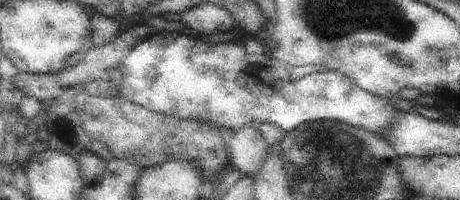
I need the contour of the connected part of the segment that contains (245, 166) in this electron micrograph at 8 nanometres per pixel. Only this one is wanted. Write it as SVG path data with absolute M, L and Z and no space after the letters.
M244 125L235 132L229 154L242 176L254 177L267 161L268 144L256 125Z

